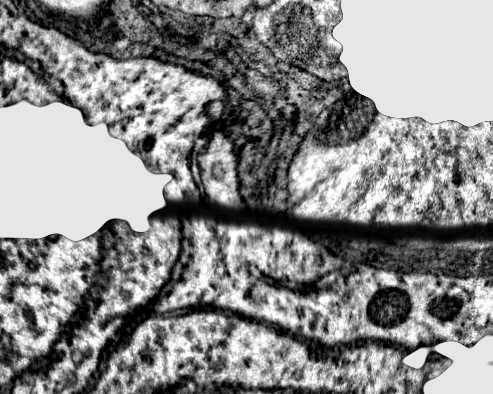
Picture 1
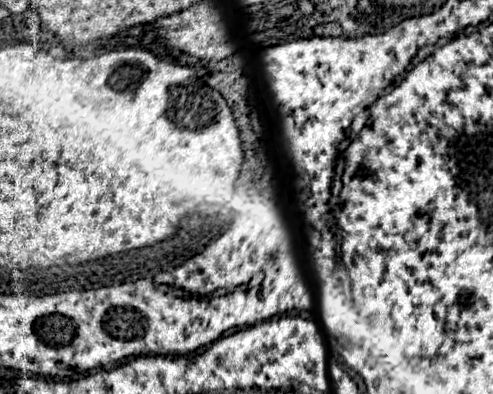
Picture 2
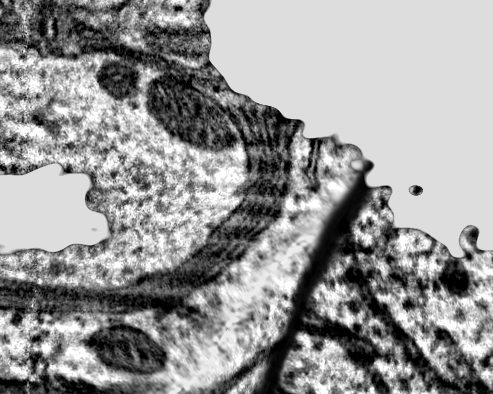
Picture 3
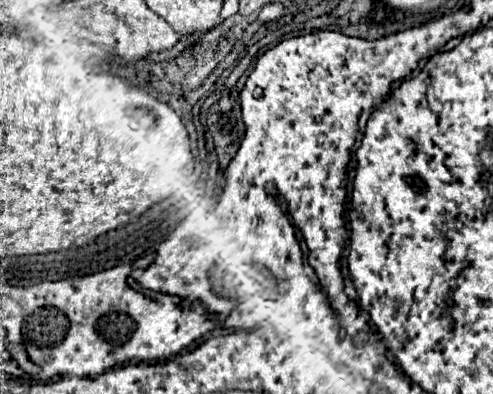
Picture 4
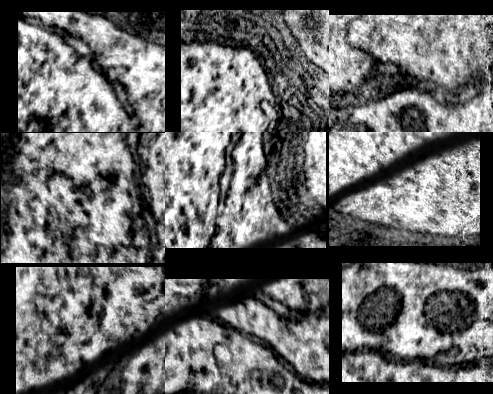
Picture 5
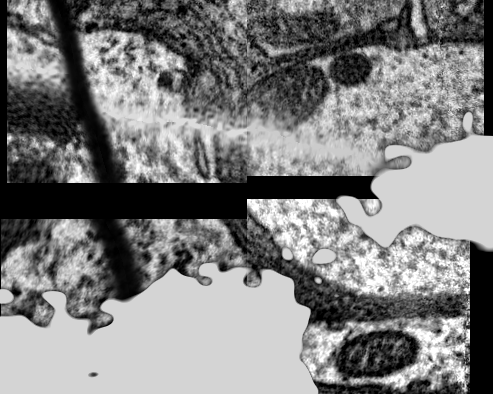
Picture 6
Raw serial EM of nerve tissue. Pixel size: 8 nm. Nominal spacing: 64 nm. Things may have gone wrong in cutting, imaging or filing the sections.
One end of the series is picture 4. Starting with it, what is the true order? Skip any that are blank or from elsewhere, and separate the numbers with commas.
4, 5, 2, 1, 3, 6

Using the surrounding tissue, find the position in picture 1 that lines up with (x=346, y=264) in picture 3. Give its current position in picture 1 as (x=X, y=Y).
(x=102, y=248)

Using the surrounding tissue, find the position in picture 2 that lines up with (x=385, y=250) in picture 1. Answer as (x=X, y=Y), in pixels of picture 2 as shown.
(x=116, y=270)

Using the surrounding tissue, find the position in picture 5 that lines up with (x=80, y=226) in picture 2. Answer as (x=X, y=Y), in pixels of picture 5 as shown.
(x=394, y=198)

